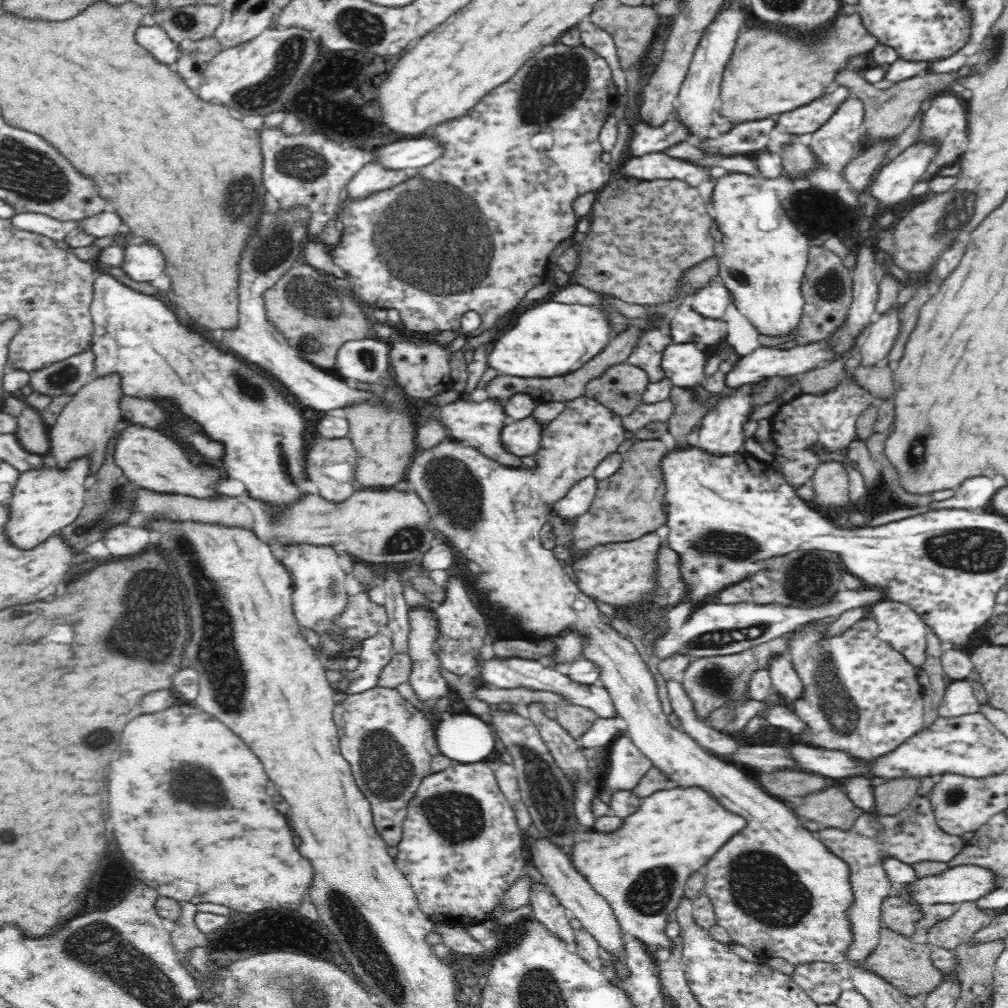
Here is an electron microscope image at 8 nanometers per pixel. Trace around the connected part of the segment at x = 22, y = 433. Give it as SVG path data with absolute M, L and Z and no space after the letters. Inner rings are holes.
M30 406L17 416L15 436L18 443L28 452L44 455L50 449L47 425L40 413Z

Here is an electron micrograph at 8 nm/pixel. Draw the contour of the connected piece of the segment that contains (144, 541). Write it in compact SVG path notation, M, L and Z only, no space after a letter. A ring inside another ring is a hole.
M122 524L108 528L102 534L102 539L110 556L130 556L130 554L136 554L148 546L150 534L144 528L132 528Z

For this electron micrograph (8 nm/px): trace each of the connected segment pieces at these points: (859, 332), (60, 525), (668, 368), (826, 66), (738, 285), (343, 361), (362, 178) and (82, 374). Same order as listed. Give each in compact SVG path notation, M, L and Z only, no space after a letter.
M866 246L858 248L858 266L853 273L853 300L849 307L847 321L829 340L821 340L810 345L780 349L773 345L757 348L753 353L744 355L726 374L726 384L731 389L755 384L768 378L792 377L807 373L818 367L840 360L854 345L864 338L868 327L875 321L876 302L879 298L879 278L876 278L874 252Z
M84 458L74 459L64 468L44 463L40 468L20 473L7 505L10 520L4 532L8 534L8 540L22 550L30 550L32 546L44 542L44 538L50 538L52 534L58 535L65 526L72 524L86 504L90 472L90 459Z
M671 343L663 352L661 368L673 386L689 389L706 378L703 348L694 343Z
M857 12L850 16L836 15L834 24L816 40L792 38L778 30L746 28L746 32L741 31L737 38L734 54L723 72L722 106L717 112L737 125L775 117L808 105L835 86L835 77L852 56L864 55L876 48L876 44L878 40L865 29Z
M790 135L788 140L782 144L778 154L781 156L781 161L783 164L782 174L778 178L771 179L764 176L752 177L744 173L724 176L724 178L718 178L718 180L716 180L716 186L714 186L714 196L712 196L712 198L714 198L714 214L716 214L716 218L714 218L714 220L718 222L718 228L720 228L720 232L724 234L724 238L722 238L722 242L724 242L724 256L722 256L722 260L718 260L721 283L729 290L732 305L743 316L748 318L748 321L754 326L754 328L756 328L756 331L760 336L764 336L772 340L783 339L784 337L787 337L788 334L792 334L800 323L801 311L804 310L804 295L801 294L801 282L804 278L805 270L809 261L808 257L810 250L810 247L808 246L808 238L804 238L804 236L796 230L796 226L790 222L790 218L788 218L788 214L786 214L786 209L782 207L782 200L793 195L796 189L802 188L802 185L805 185L807 182L807 176L810 173L813 173L816 169L821 169L821 162L819 162L819 158L817 158L814 151L807 144L804 144L801 141L799 135Z
M379 338L352 339L337 351L334 370L352 384L364 384L383 379L391 372L391 342Z
M382 160L381 164L368 161L347 184L347 197L364 198L380 190L392 189L406 180L404 170L388 170L382 165Z
M91 349L63 359L41 370L30 372L29 384L40 394L57 396L76 394L94 378L95 356Z

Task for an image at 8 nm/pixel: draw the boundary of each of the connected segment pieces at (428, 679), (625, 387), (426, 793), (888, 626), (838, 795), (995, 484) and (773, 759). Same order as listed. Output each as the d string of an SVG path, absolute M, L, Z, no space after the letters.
M410 609L408 616L411 626L408 637L410 645L408 654L413 660L409 683L418 699L432 707L442 697L454 695L449 682L443 679L440 673L441 664L439 663L439 658L436 653L438 649L436 642L439 635L439 620L436 614L432 615L432 613L426 611L426 609Z
M629 363L618 364L610 368L602 378L588 381L585 395L603 403L623 418L643 403L642 394L648 383L649 377L644 370Z
M456 764L422 779L416 796L409 802L396 864L412 884L424 915L440 925L466 928L493 918L504 893L524 876L527 859L524 848L523 830L518 826L514 808L499 788L490 764Z
M887 599L871 605L869 615L877 622L877 635L885 644L902 653L910 664L916 667L923 666L926 660L926 635L932 630L917 612L907 604Z
M828 788L804 796L796 808L808 820L816 820L828 827L850 830L856 820L863 814L838 788Z
M978 476L970 478L960 486L955 494L940 502L940 508L956 508L962 510L974 510L974 508L986 508L996 494L998 488L1004 486L1004 478L992 478L992 476Z
M740 746L732 756L726 756L725 760L734 760L752 768L768 770L768 768L782 768L782 766L796 766L794 760L790 760L790 754L786 748L780 746Z

